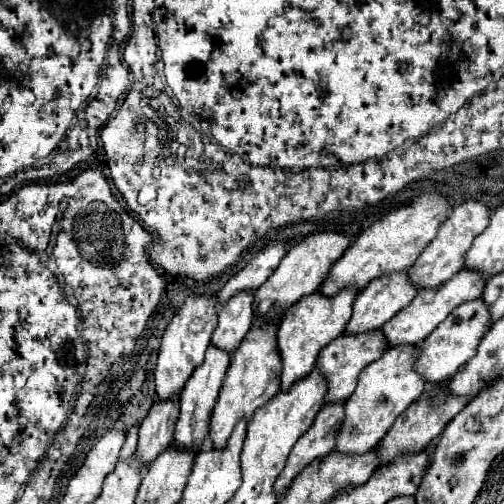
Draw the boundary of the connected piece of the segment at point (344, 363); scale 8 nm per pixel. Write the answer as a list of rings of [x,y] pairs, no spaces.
[[[373,329],[371,333],[361,333],[361,335],[341,335],[335,341],[331,341],[327,347],[321,349],[319,357],[317,357],[317,367],[321,369],[323,377],[327,379],[329,385],[329,393],[327,393],[327,403],[333,401],[341,401],[347,399],[353,391],[355,385],[359,381],[359,373],[373,363],[375,359],[379,359],[385,353],[387,345],[383,345],[383,329]]]

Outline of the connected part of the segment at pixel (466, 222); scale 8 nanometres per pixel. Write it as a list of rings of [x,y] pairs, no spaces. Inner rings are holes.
[[[465,201],[459,207],[455,207],[449,215],[449,219],[439,229],[437,237],[425,247],[425,251],[419,255],[415,265],[409,269],[409,277],[417,287],[439,287],[445,281],[449,281],[455,273],[463,269],[463,253],[471,249],[473,239],[487,229],[491,217],[491,209],[483,201]]]

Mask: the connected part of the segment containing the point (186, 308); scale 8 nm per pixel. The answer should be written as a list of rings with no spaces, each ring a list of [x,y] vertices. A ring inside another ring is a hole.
[[[215,293],[189,295],[183,307],[173,317],[173,321],[167,325],[161,337],[161,349],[155,369],[155,385],[159,399],[169,399],[173,393],[179,393],[185,387],[191,373],[195,371],[195,367],[203,363],[207,345],[211,343],[211,335],[217,325],[217,315],[219,315],[219,305],[215,305]]]

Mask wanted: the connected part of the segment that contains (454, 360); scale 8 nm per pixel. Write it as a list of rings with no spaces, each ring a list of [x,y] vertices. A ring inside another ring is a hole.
[[[473,299],[455,307],[455,311],[421,343],[419,357],[415,369],[429,381],[445,381],[447,377],[455,375],[475,353],[477,345],[487,333],[487,305],[481,299]]]

